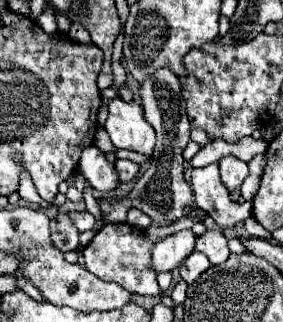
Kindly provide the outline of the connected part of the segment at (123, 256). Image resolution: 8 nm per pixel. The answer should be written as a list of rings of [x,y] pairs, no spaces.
[[[105,224],[83,250],[85,268],[103,282],[117,282],[131,294],[159,296],[161,288],[157,284],[157,274],[151,274],[151,266],[149,266],[151,246],[153,242],[147,240],[141,230],[129,224]]]

